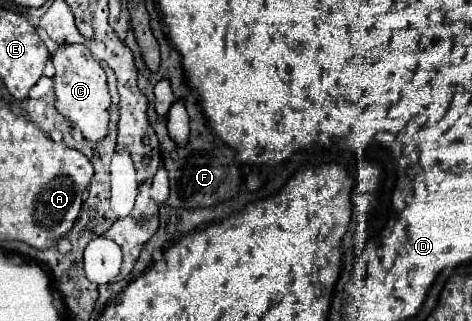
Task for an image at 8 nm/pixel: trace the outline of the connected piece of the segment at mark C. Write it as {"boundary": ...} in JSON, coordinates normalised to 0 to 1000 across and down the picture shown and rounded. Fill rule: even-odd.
{"boundary":[[[125,140],[112,165],[112,202],[117,202],[117,296],[121,296],[121,340],[129,358],[138,358],[146,377],[163,383],[176,427],[189,439],[214,439],[227,421],[227,383],[231,383],[231,283],[227,283],[227,240],[214,215],[210,190],[193,171],[193,159],[180,140]]]}

